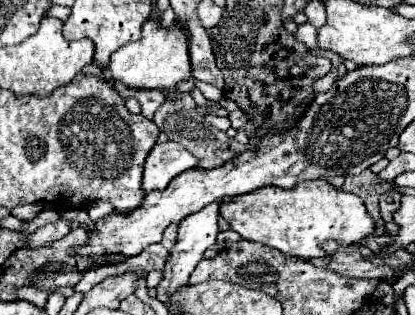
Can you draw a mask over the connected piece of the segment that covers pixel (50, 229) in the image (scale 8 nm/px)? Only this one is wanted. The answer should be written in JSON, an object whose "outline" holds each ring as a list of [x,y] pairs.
{"outline":[[[60,218],[60,220],[56,220],[56,222],[52,222],[52,224],[46,224],[46,226],[38,228],[38,230],[32,234],[28,246],[46,246],[46,244],[56,242],[58,238],[66,236],[68,232],[70,232],[70,222],[64,220],[64,218]]]}

